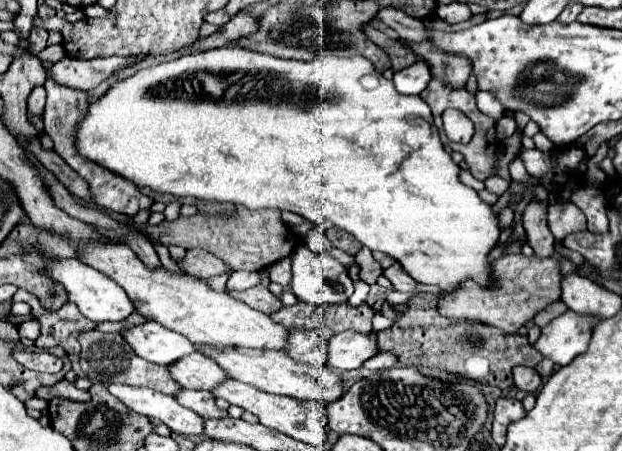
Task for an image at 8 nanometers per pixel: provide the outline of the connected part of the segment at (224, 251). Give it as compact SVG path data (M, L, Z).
M238 206L236 218L212 218L212 216L180 216L174 222L162 222L160 226L146 226L146 236L152 242L164 242L164 246L176 244L182 248L204 248L208 252L212 252L214 256L218 256L220 260L224 260L232 270L264 270L268 266L272 266L274 262L278 262L280 258L290 256L290 252L296 248L296 236L292 236L290 228L282 222L280 218L280 210L248 210Z

